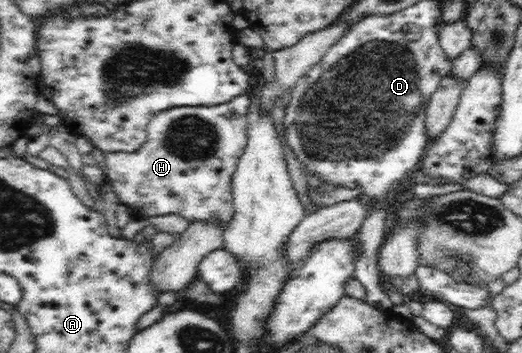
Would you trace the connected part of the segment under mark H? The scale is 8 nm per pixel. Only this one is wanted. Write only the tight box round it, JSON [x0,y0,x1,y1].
[105,95,249,230]

